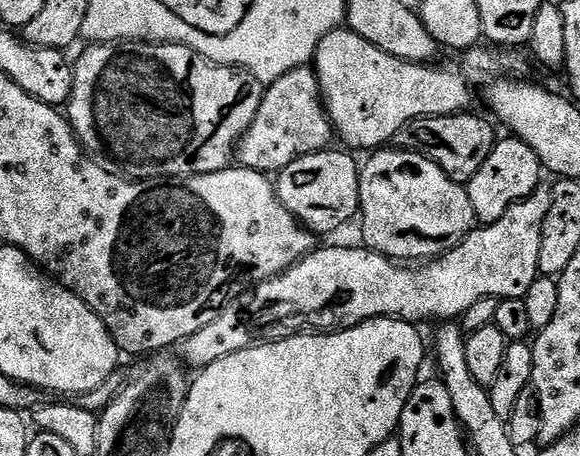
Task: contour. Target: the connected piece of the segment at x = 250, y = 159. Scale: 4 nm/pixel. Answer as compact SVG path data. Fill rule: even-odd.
M299 66L265 89L258 116L254 116L250 128L246 128L236 143L234 158L245 170L271 175L285 170L302 156L329 149L331 138L334 138L334 129L328 111L324 109L320 80L315 69Z

